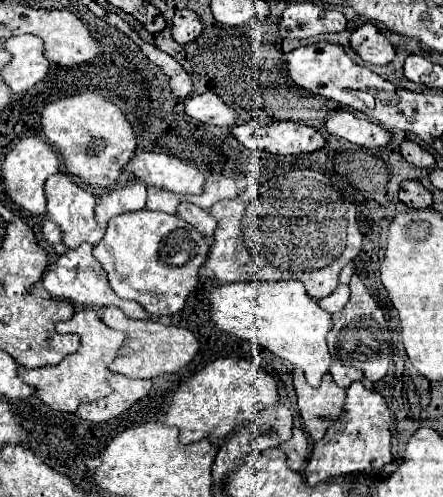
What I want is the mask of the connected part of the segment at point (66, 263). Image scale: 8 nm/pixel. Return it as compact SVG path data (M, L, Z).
M87 243L79 245L73 251L67 251L55 263L51 263L47 273L43 275L43 285L57 299L65 299L65 301L71 301L71 303L77 303L77 305L87 305L87 307L109 307L109 305L115 305L127 317L151 319L151 315L139 303L117 297L117 293L111 289L111 285L107 281L107 273L103 273L99 261L93 255L93 245L87 245Z

